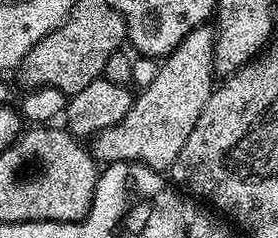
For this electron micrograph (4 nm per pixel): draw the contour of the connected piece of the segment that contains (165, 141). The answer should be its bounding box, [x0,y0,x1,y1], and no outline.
[92,26,215,173]

